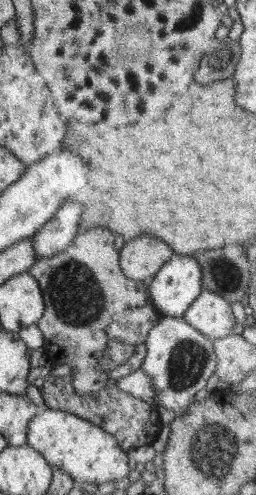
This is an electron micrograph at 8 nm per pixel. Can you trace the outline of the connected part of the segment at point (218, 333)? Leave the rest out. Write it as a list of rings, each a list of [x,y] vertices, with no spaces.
[[[209,290],[201,291],[201,295],[188,307],[183,319],[210,340],[232,334],[235,324],[230,302]]]

